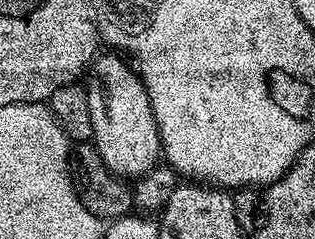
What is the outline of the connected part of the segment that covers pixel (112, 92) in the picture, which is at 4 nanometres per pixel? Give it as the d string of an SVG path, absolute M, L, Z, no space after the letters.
M101 54L93 62L86 75L86 80L88 79L86 90L90 101L90 122L94 124L91 142L94 144L96 152L102 157L104 164L114 174L125 180L135 181L161 162L160 126L156 124L156 118L150 105L150 97L142 85L139 75L137 75L135 67L123 54L108 54L112 55Z

